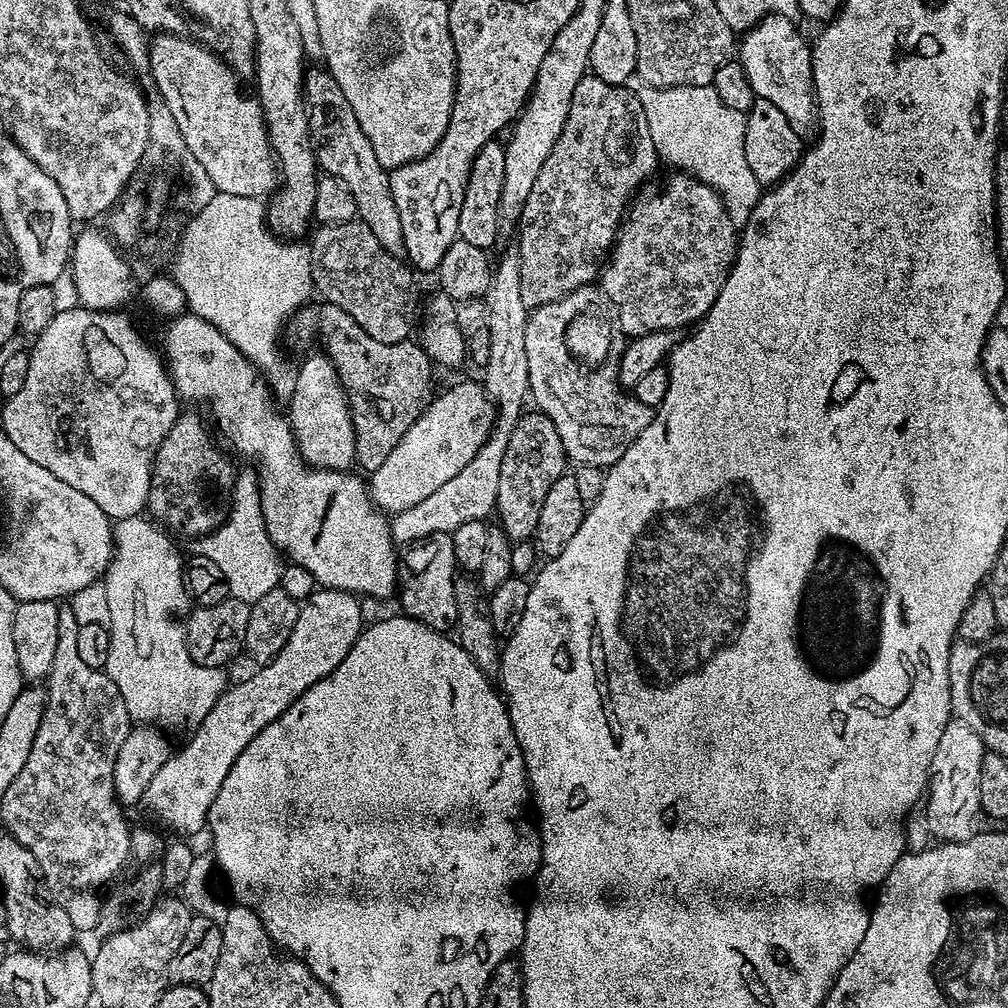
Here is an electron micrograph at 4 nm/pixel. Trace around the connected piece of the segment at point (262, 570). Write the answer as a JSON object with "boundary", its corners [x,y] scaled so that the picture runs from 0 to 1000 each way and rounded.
{"boundary":[[[242,468],[239,472],[237,469],[233,473],[230,490],[230,504],[228,500],[228,507],[211,528],[193,537],[192,548],[193,551],[208,554],[208,558],[213,558],[216,565],[220,565],[220,573],[224,573],[226,590],[229,594],[249,600],[254,594],[277,580],[280,552],[270,541],[270,536],[262,525],[255,469]]]}

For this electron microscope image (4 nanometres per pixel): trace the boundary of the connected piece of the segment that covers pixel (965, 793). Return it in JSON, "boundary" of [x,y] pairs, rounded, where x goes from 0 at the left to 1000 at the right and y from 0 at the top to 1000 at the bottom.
{"boundary":[[[947,712],[940,715],[935,732],[931,732],[931,744],[921,765],[921,779],[901,808],[899,837],[902,842],[920,841],[930,835],[949,837],[961,833],[969,820],[968,810],[973,809],[970,772],[974,770],[974,752],[978,743],[974,732]]]}

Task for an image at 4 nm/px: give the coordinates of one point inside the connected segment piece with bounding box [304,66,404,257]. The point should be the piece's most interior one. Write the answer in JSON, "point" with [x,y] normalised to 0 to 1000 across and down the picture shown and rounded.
{"point":[338,149]}

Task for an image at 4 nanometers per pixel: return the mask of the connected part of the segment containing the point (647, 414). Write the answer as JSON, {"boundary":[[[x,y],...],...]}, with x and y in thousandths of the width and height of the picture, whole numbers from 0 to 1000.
{"boundary":[[[564,292],[556,298],[550,298],[545,302],[539,302],[527,307],[524,317],[520,320],[520,334],[522,335],[522,363],[524,364],[524,389],[535,408],[540,409],[550,419],[550,423],[556,429],[558,442],[563,455],[568,456],[568,461],[584,460],[596,466],[602,465],[608,458],[623,445],[629,435],[645,423],[649,407],[637,399],[633,399],[630,393],[619,387],[611,387],[607,393],[607,401],[594,401],[595,389],[585,382],[579,381],[575,385],[575,397],[560,397],[560,361],[566,357],[577,357],[583,361],[593,361],[603,349],[603,335],[595,328],[599,323],[599,317],[591,310],[574,310],[571,307],[570,293]]]}

